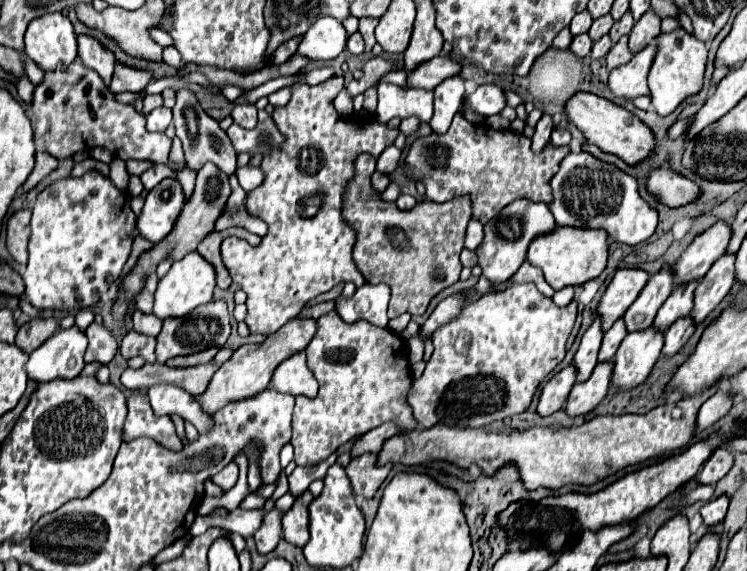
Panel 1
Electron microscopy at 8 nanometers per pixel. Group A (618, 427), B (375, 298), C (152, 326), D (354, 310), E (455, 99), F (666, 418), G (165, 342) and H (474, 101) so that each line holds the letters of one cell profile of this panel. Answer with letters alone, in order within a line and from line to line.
A F
B D
C
E
G
H

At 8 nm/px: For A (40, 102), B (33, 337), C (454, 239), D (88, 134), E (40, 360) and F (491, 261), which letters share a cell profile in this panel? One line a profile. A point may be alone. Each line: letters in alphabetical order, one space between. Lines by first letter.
A D
B
C
E
F

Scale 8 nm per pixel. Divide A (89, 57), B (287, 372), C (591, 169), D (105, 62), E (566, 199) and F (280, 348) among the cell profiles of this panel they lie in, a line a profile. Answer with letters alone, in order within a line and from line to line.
A D
B
C E
F

